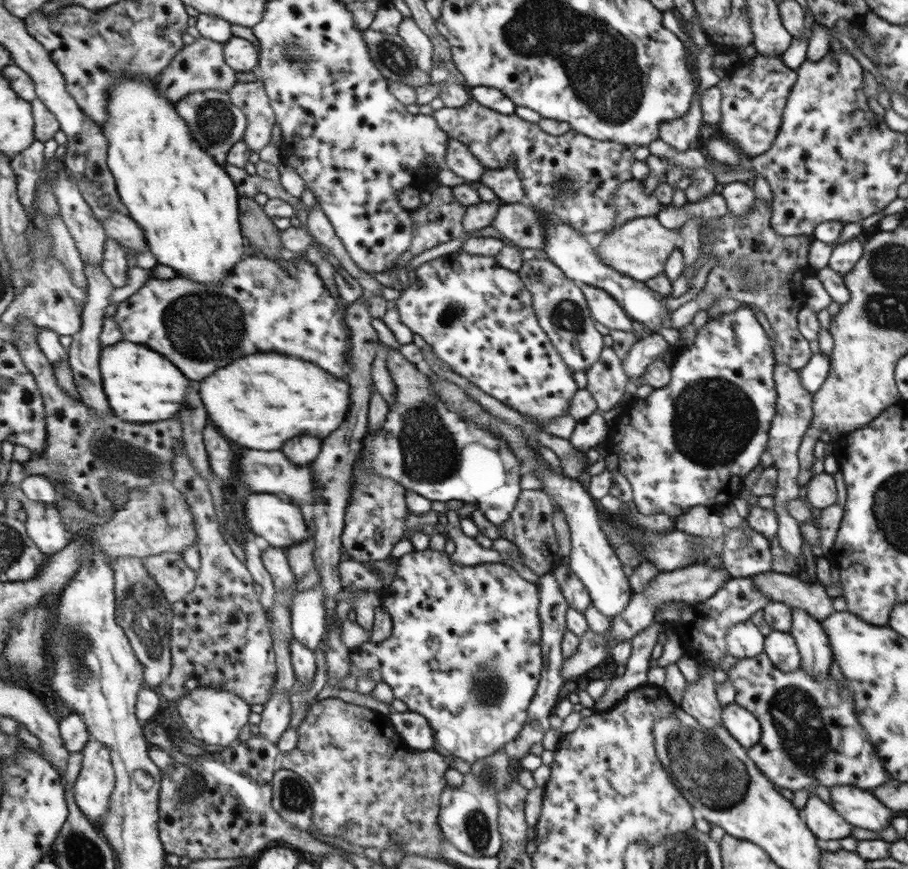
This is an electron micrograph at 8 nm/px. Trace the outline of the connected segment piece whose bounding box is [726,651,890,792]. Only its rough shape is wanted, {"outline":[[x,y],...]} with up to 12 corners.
{"outline":[[762,651],[726,671],[775,786],[890,779],[855,693]]}

